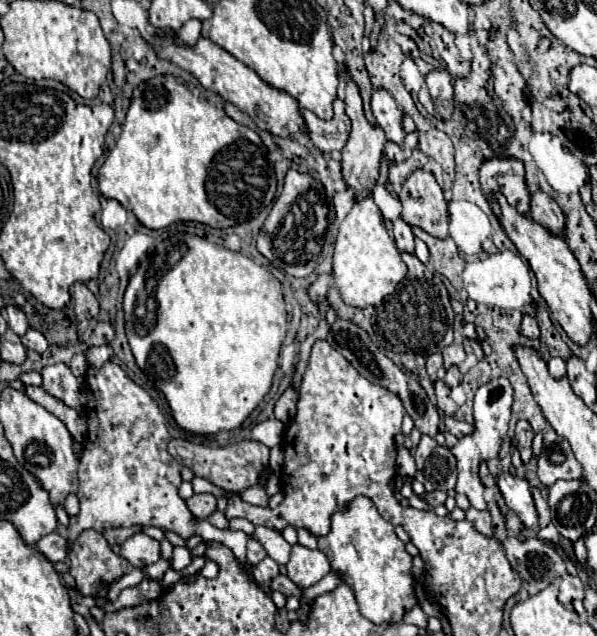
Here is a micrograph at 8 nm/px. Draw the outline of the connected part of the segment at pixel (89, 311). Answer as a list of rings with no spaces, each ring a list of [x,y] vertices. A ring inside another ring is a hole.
[[[77,281],[77,283],[73,285],[73,301],[75,301],[77,321],[97,317],[97,313],[99,313],[99,303],[97,303],[95,295],[85,287],[85,283]]]

